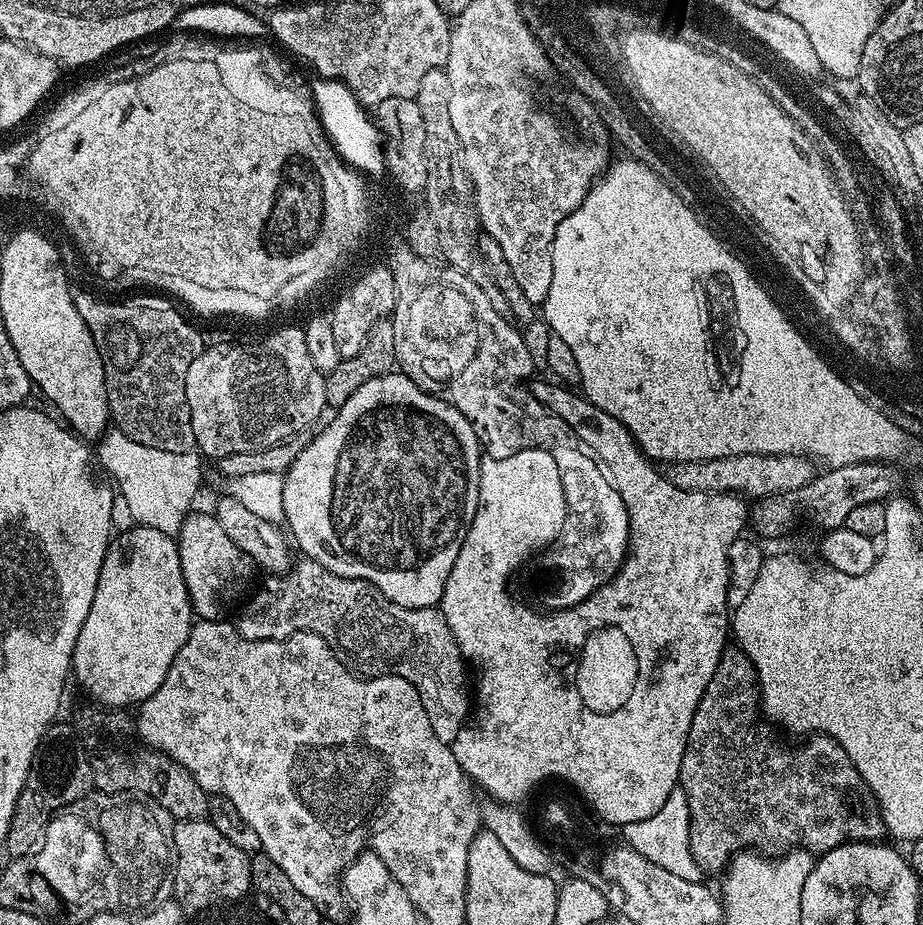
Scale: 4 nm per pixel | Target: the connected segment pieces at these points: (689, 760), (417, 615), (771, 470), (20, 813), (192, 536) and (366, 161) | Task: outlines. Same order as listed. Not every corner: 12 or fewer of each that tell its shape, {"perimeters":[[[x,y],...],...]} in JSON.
{"perimeters":[[[729,647],[680,767],[690,851],[823,854],[876,842],[827,734],[755,740],[756,672]],[[307,558],[269,575],[247,640],[318,634],[353,669],[406,678],[447,744],[470,716],[439,610],[398,606]],[[747,452],[677,463],[687,492],[746,498],[796,492],[818,475],[809,457]],[[53,722],[40,740],[2,841],[12,858],[40,851],[46,825],[89,795],[77,729]],[[211,511],[175,542],[192,611],[219,620],[253,587],[252,559]],[[340,80],[310,95],[329,143],[367,179],[387,171],[375,121]]]}

